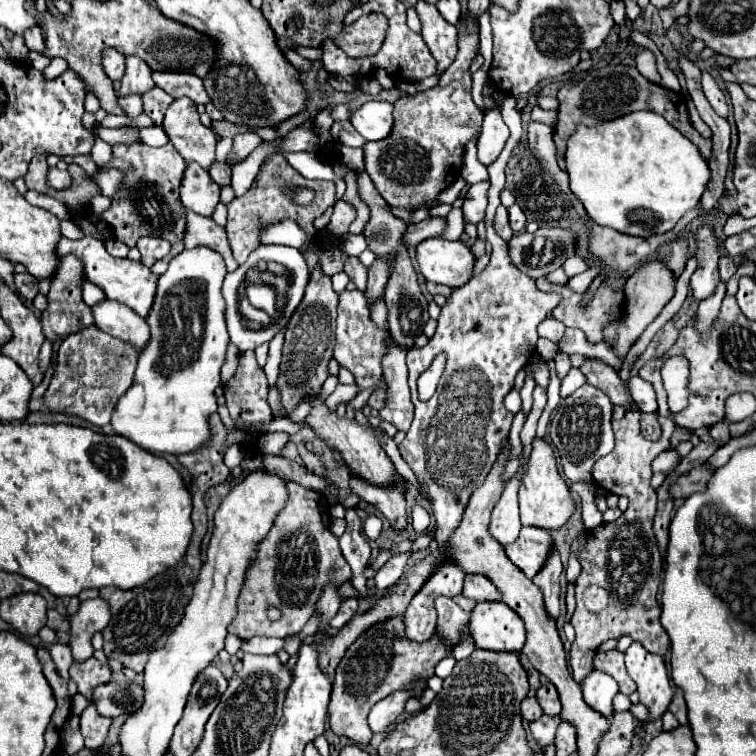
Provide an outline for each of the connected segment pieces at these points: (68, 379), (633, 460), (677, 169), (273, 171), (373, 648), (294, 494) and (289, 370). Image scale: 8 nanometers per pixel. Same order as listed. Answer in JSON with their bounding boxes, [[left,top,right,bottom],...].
[[44,326,138,426],[570,406,676,682],[566,112,708,238],[226,154,334,262],[328,616,446,746],[228,482,352,640],[278,268,338,414]]

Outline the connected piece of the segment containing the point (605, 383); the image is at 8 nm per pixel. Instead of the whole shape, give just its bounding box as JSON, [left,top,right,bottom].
[582,360,630,410]

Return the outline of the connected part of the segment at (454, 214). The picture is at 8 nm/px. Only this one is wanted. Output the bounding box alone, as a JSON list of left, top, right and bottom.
[440,208,464,240]

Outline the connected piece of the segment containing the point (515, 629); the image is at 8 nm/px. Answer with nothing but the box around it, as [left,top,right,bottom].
[470,602,526,652]

